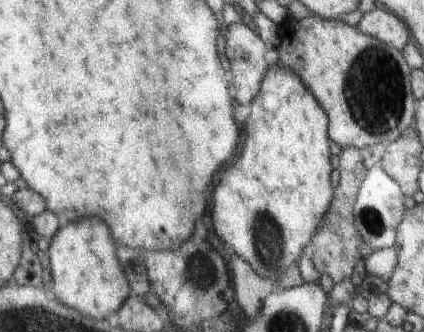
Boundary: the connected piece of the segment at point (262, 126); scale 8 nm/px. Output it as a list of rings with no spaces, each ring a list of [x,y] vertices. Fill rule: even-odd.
[[[278,64],[269,68],[255,98],[246,120],[244,150],[216,182],[212,216],[216,234],[244,257],[258,276],[272,280],[300,260],[330,208],[329,128],[311,91]]]

